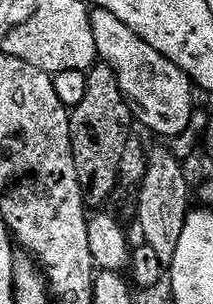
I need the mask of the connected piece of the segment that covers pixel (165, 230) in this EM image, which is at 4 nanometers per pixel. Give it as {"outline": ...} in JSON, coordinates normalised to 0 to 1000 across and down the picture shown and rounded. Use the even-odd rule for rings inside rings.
{"outline":[[[732,484],[704,507],[704,536],[667,586],[667,628],[648,638],[648,730],[685,766],[681,806],[728,822],[765,868],[793,868],[817,852],[826,803],[845,803],[873,711],[901,678],[901,612],[892,625],[850,539],[812,490]]]}

